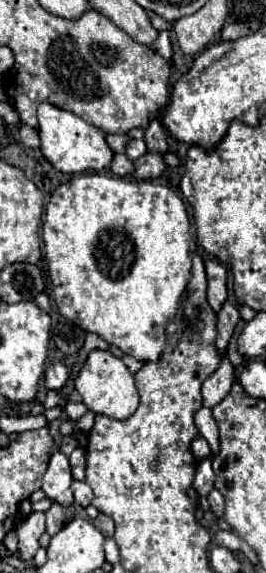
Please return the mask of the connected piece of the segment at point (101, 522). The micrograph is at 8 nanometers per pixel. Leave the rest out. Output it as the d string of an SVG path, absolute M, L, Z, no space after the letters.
M99 513L99 517L93 521L93 525L95 525L95 527L97 527L105 537L113 537L113 533L115 533L115 523L111 521L109 515Z

